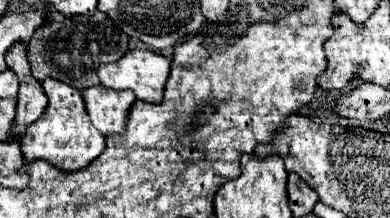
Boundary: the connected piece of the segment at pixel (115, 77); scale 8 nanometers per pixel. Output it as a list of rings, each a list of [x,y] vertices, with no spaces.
[[[134,49],[128,51],[122,59],[118,59],[116,63],[104,63],[98,67],[98,77],[100,83],[108,89],[116,89],[116,91],[124,91],[130,89],[136,93],[138,99],[150,101],[150,103],[160,103],[162,101],[162,93],[164,93],[164,85],[168,81],[170,75],[170,59],[164,55],[158,55],[154,51],[146,51],[146,49]]]

